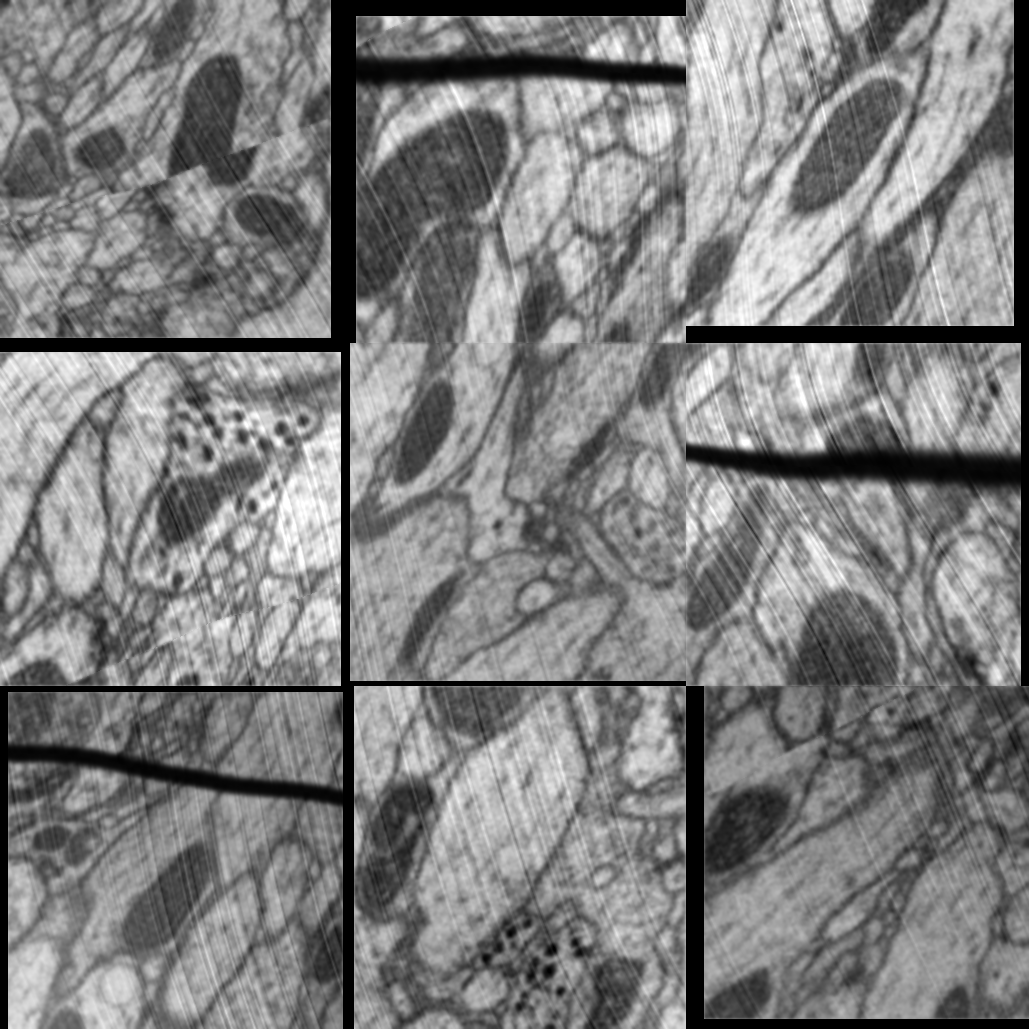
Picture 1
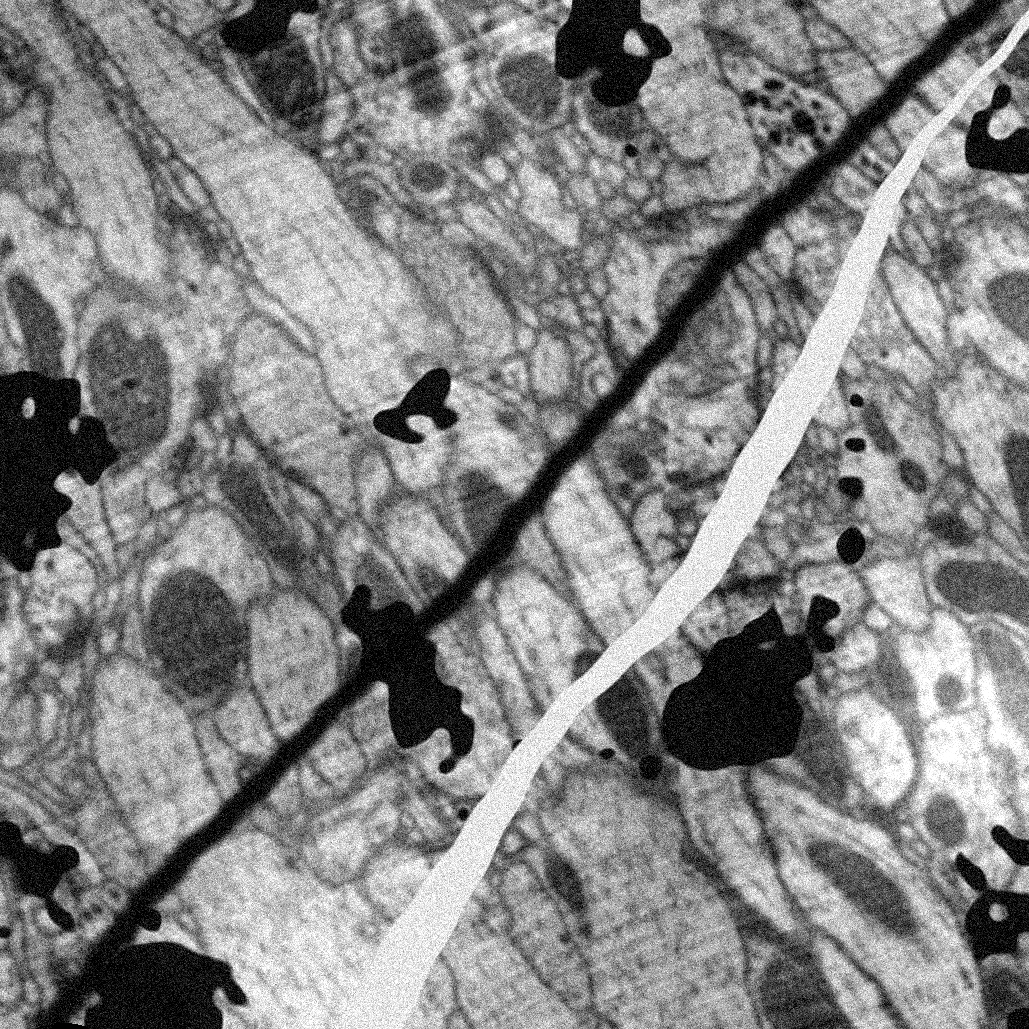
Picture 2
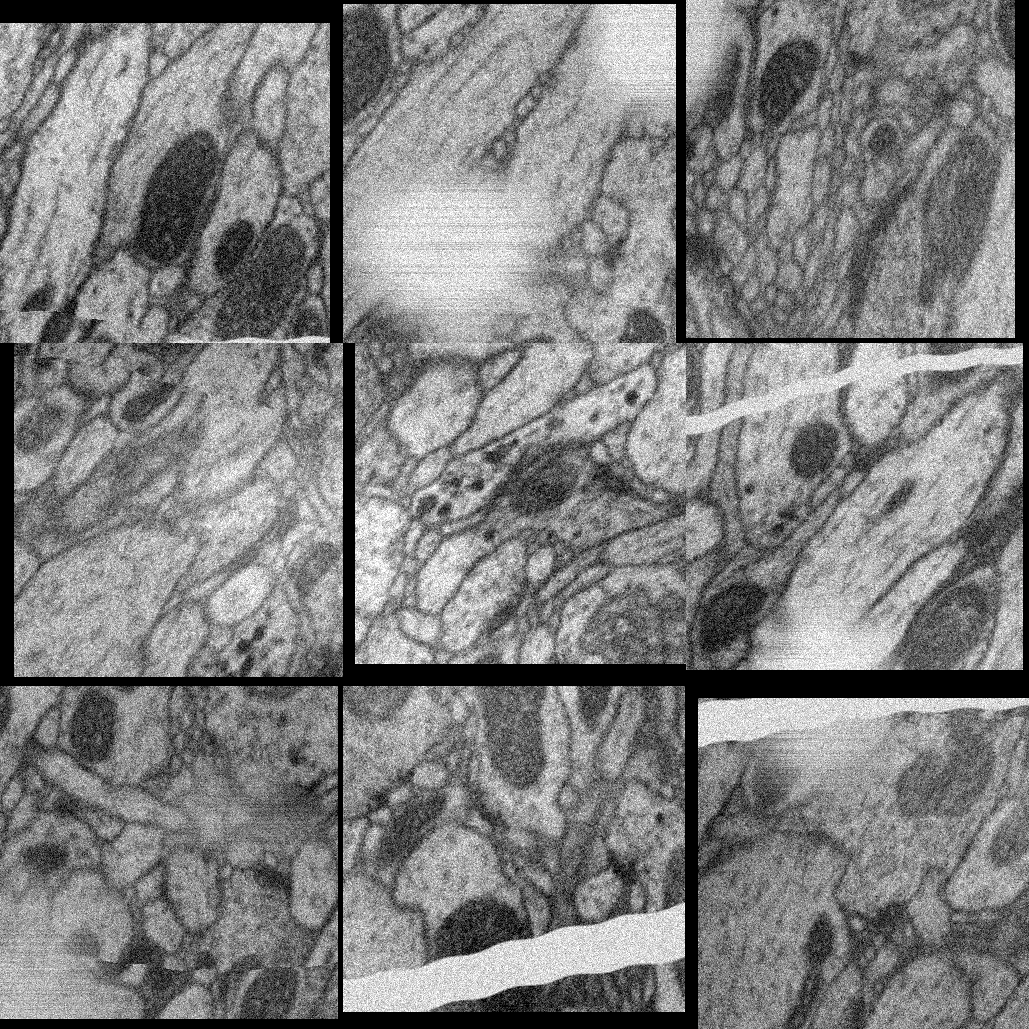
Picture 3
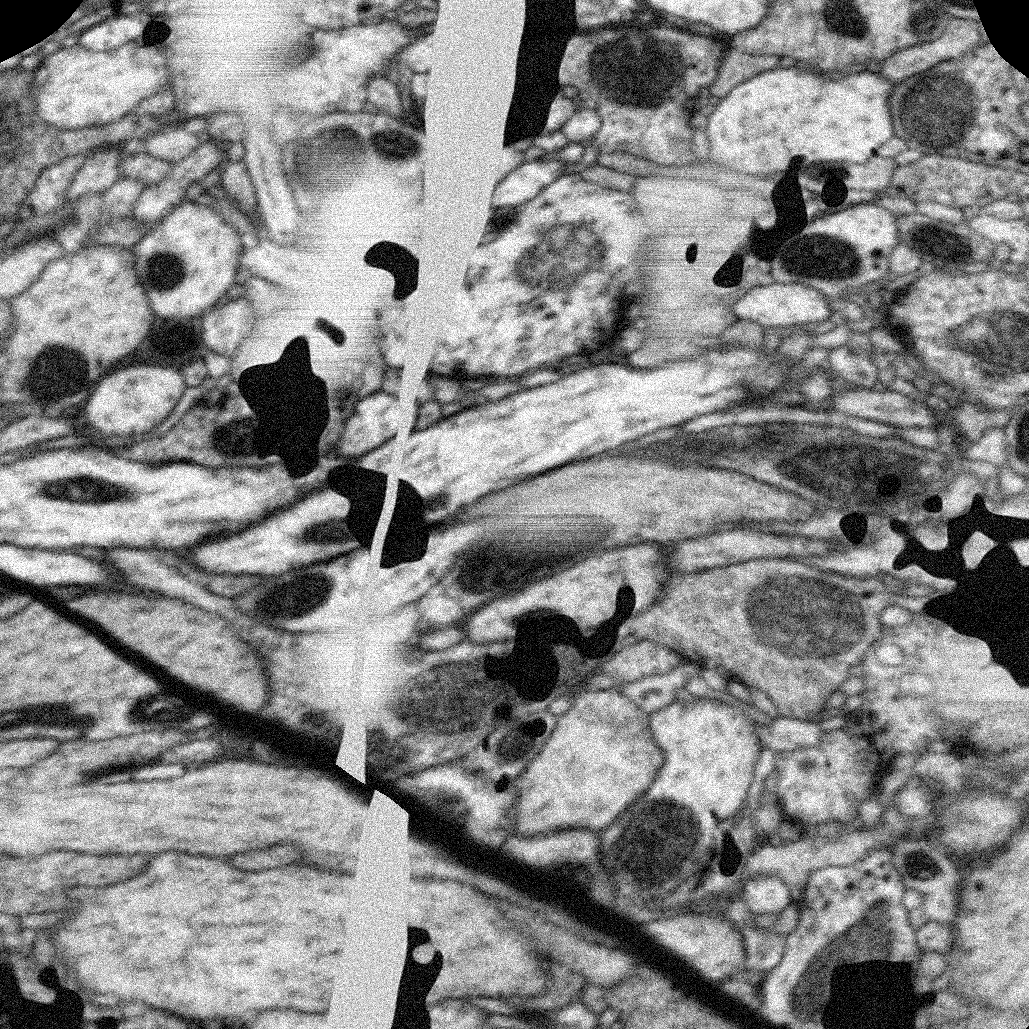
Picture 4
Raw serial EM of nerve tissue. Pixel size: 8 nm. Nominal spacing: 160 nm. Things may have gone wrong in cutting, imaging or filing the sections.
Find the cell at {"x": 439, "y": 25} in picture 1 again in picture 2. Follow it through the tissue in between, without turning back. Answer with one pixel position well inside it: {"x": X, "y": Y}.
{"x": 916, "y": 296}

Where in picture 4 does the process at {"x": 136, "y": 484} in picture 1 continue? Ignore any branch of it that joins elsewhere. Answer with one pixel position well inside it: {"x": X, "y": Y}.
{"x": 726, "y": 0}

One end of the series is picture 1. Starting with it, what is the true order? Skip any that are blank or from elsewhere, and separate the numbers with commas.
1, 2, 3, 4

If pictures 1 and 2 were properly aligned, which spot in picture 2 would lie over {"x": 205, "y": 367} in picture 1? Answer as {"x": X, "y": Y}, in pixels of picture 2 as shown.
{"x": 817, "y": 54}

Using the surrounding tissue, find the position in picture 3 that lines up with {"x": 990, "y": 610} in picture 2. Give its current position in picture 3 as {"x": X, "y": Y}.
{"x": 33, "y": 885}

